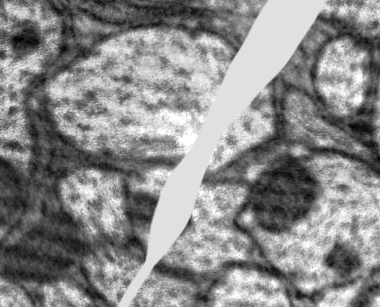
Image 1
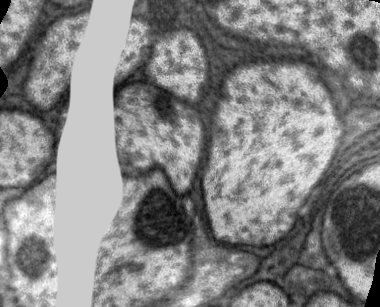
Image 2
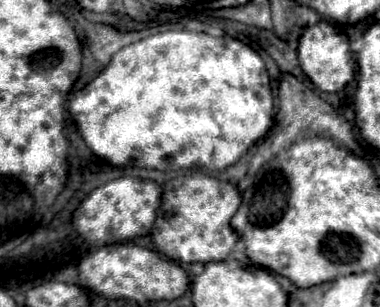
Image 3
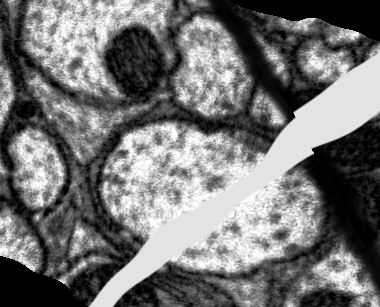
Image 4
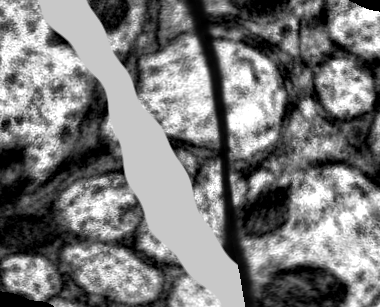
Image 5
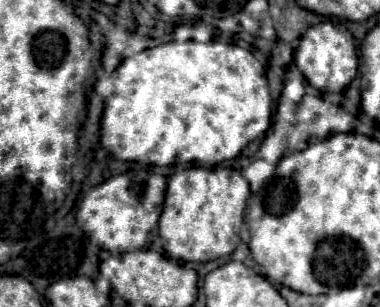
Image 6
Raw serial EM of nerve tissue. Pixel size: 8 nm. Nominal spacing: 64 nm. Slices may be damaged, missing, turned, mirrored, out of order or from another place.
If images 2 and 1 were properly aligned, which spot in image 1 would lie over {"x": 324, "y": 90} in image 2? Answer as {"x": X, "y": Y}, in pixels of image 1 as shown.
{"x": 67, "y": 72}

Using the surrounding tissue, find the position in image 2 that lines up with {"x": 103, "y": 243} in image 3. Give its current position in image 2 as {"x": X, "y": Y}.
{"x": 152, "y": 45}

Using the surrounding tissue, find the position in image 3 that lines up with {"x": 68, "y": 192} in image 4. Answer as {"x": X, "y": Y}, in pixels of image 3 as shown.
{"x": 293, "y": 48}

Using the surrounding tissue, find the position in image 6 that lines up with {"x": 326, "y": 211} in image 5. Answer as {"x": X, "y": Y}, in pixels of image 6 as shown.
{"x": 336, "y": 181}

